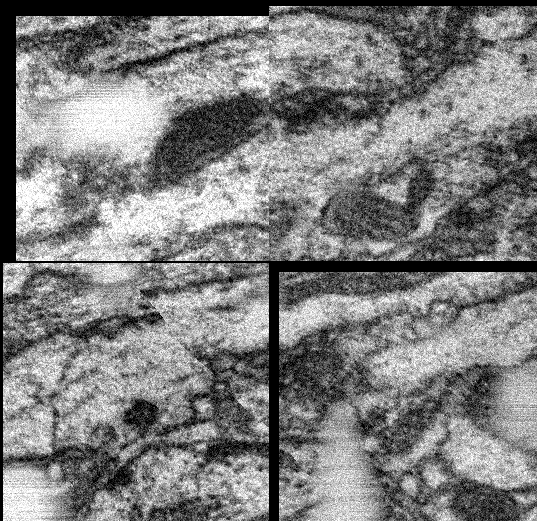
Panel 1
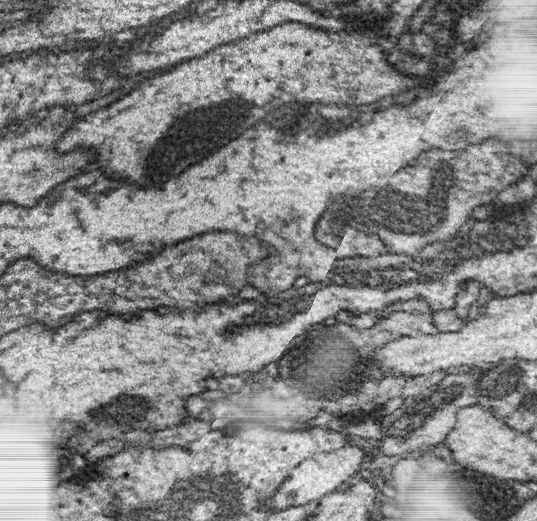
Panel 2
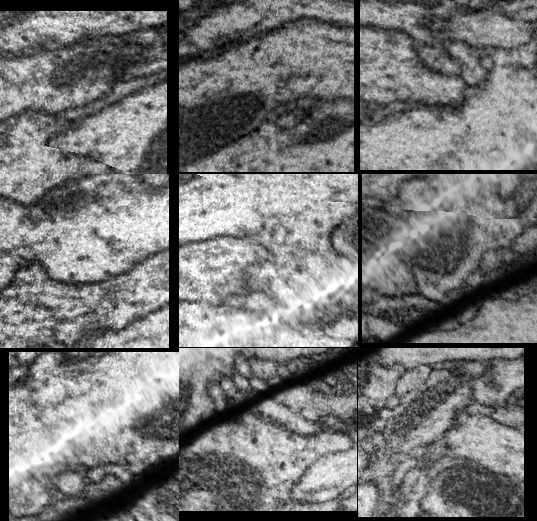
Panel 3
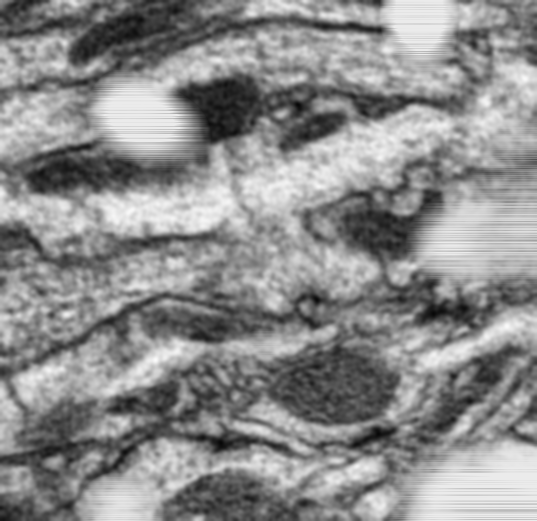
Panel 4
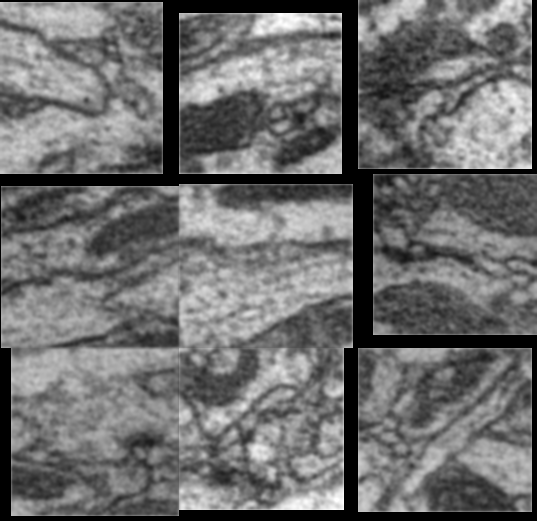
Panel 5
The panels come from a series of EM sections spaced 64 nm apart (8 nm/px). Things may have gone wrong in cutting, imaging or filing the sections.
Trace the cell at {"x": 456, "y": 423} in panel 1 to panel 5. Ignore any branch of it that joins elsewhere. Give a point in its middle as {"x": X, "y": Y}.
{"x": 518, "y": 469}

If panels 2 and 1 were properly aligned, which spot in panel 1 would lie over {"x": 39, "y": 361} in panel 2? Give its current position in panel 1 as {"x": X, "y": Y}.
{"x": 67, "y": 370}

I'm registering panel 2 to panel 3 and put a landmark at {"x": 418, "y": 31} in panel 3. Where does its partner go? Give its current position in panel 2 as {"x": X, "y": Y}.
{"x": 392, "y": 34}

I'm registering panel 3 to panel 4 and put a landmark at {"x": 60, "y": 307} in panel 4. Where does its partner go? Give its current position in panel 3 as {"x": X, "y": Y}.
{"x": 64, "y": 321}

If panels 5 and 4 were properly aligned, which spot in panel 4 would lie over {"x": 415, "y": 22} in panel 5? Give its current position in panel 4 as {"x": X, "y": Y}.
{"x": 54, "y": 389}

